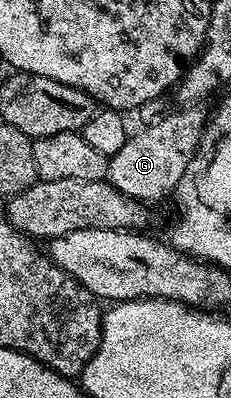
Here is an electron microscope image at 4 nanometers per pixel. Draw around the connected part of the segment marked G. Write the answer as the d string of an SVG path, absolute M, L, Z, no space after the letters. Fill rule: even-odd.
M200 103L178 107L178 112L147 125L142 132L134 131L123 142L119 154L109 157L108 183L138 202L172 197L183 178L183 170L187 170L190 156L201 145L201 136L205 133L207 112L201 107Z

